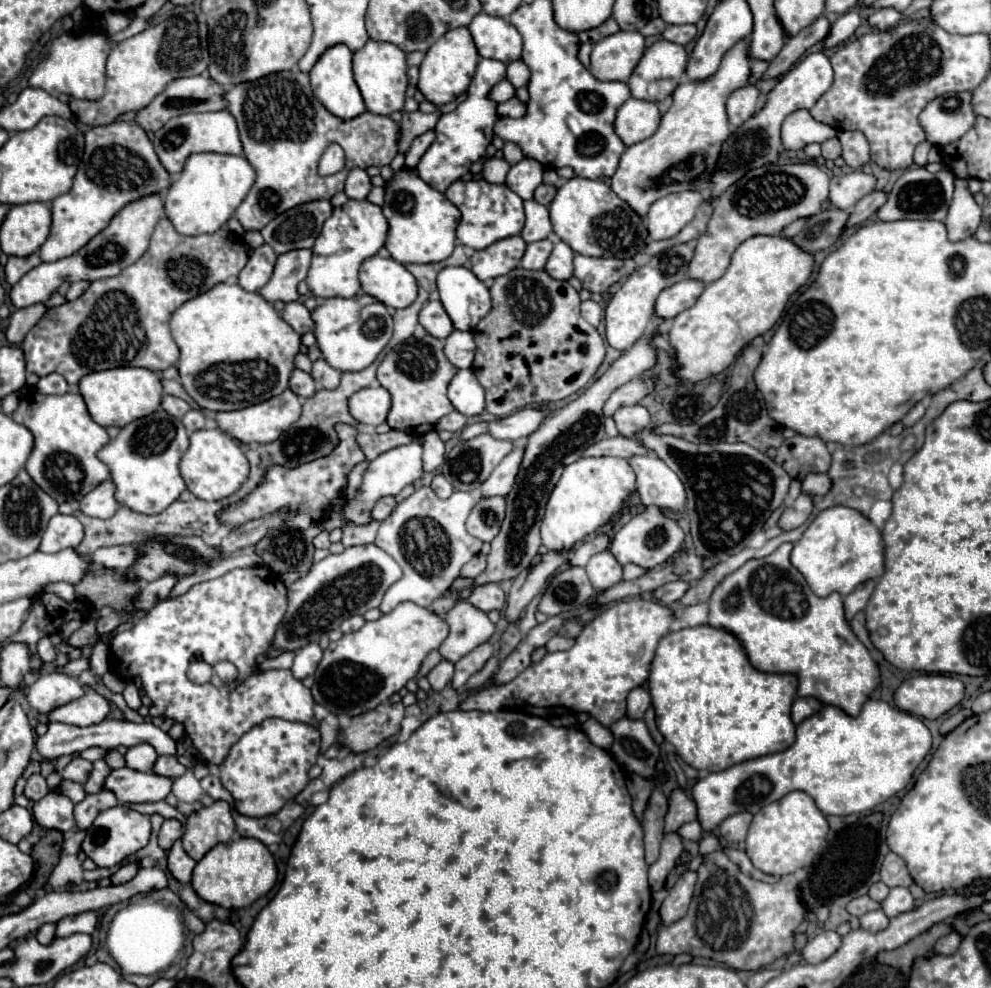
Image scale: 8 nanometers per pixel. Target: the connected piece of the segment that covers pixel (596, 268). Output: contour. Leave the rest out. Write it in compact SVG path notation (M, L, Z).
M575 256L575 278L581 280L583 288L589 292L607 292L611 284L629 276L635 270L633 260L617 260L617 258L587 258Z

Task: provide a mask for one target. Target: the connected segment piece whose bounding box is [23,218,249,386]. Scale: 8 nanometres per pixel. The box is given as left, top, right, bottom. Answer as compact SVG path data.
M161 218L159 224L157 224L157 228L155 228L155 232L153 232L153 236L151 236L149 250L147 250L135 264L131 264L129 268L125 268L119 276L103 278L103 280L91 282L89 290L87 290L83 296L79 296L77 300L65 302L63 306L57 306L57 308L49 308L49 310L45 312L45 316L35 324L35 328L33 328L33 330L25 336L25 340L23 340L23 352L25 352L25 358L27 358L27 370L33 372L33 374L37 374L37 376L47 376L47 374L57 372L57 374L61 374L61 376L73 386L73 384L79 384L79 380L81 380L83 376L87 376L87 374L91 374L91 372L99 372L99 370L121 368L121 366L141 366L141 368L153 370L153 372L161 372L161 370L173 366L173 364L179 360L179 348L177 348L177 344L175 344L175 340L171 338L171 332L169 332L169 316L171 316L183 302L187 302L187 300L191 300L191 298L195 298L195 296L199 296L199 294L211 290L211 288L213 288L215 284L219 284L219 282L227 282L231 276L237 276L237 274L243 270L243 266L247 264L247 258L249 258L249 256L247 256L243 244L241 244L227 228L221 228L221 230L217 230L215 234L181 236L179 232L175 232L171 220Z

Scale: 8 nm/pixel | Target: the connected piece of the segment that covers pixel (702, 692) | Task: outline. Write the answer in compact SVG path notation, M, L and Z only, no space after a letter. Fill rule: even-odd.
M695 626L663 636L651 664L649 692L659 732L675 746L677 754L697 770L719 772L751 758L787 750L795 742L795 724L791 720L791 704L797 696L795 674L765 674L755 670L739 640L725 630Z

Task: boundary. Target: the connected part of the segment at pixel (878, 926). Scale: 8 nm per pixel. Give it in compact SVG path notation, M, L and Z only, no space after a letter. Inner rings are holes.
M875 910L875 912L867 912L861 916L861 928L867 932L879 932L887 928L889 918L883 914L883 910Z

